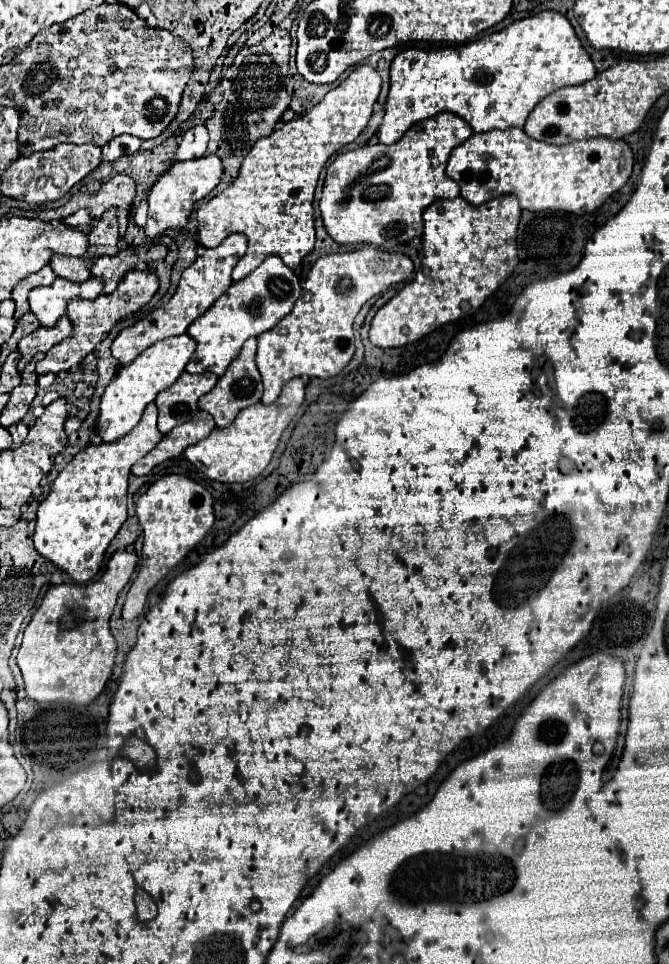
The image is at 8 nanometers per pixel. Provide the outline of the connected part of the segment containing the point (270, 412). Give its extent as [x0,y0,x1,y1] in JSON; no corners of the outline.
[184,379,304,483]

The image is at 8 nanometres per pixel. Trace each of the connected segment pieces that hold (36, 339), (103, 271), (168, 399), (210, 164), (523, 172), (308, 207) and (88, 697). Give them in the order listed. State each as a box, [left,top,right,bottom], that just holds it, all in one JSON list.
[[18,315,72,371],[92,253,132,293],[156,373,218,435],[144,155,222,239],[446,127,634,213],[198,65,382,281],[18,551,138,703]]

